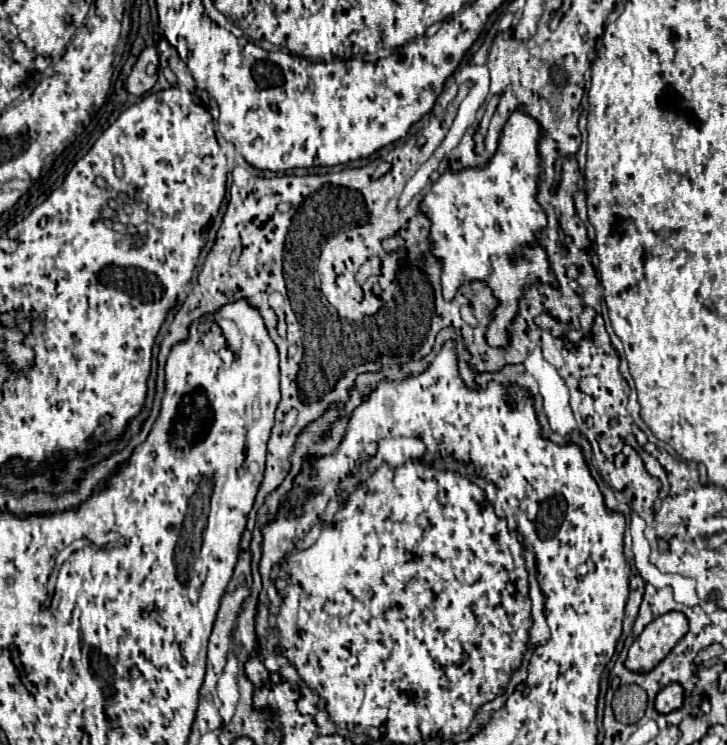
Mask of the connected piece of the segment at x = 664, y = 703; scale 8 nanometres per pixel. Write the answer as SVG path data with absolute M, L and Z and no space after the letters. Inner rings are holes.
M668 684L666 688L662 688L654 700L656 712L660 714L668 714L676 708L682 706L682 698L684 698L684 690L680 684Z

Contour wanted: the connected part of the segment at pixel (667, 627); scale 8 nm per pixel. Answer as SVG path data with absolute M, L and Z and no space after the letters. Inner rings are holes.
M668 612L652 620L630 646L626 668L632 672L650 672L688 632L682 612Z

